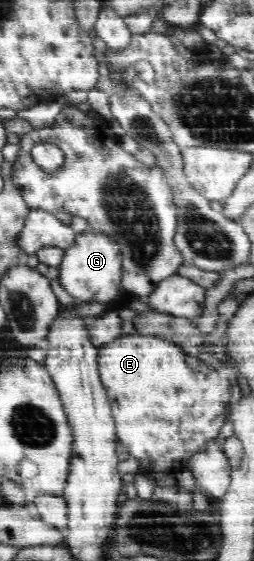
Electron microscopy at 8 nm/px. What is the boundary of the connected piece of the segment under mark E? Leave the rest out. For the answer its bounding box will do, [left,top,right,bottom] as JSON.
[98,334,237,473]

